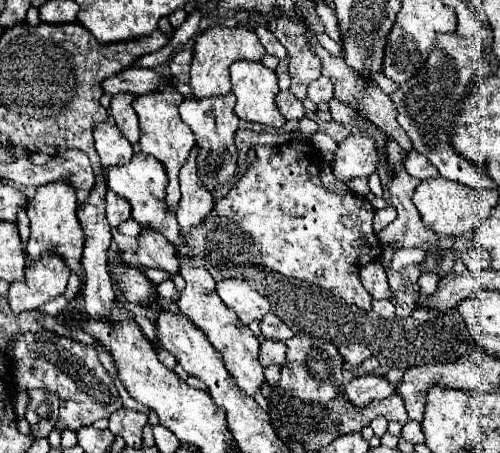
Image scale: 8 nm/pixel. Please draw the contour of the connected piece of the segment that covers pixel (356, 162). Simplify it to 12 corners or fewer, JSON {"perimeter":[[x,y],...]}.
{"perimeter":[[351,133],[333,161],[337,179],[377,173],[379,153],[367,133]]}

